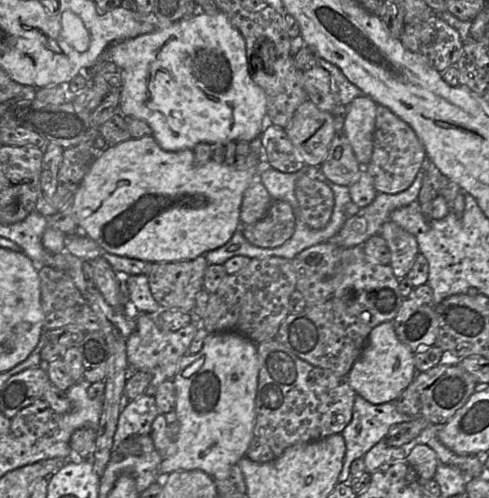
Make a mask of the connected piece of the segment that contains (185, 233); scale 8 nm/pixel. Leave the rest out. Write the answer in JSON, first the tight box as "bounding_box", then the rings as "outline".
{"bounding_box":[73,134,269,263],"outline":[[[152,134],[141,138],[131,138],[115,146],[106,147],[105,150],[93,159],[73,194],[73,211],[80,231],[111,254],[151,263],[194,260],[200,255],[223,246],[231,239],[235,231],[242,225],[240,221],[240,207],[244,191],[251,183],[260,181],[261,173],[269,167],[267,161],[260,161],[253,154],[249,154],[245,162],[240,165],[228,165],[224,162],[218,163],[211,159],[204,165],[197,165],[194,161],[192,149],[184,149],[177,152],[165,151],[158,145]]]}

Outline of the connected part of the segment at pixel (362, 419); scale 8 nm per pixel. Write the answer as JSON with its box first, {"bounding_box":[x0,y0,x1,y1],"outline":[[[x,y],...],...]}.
{"bounding_box":[338,394,419,482],"outline":[[[356,394],[351,421],[341,432],[346,452],[338,482],[347,480],[351,463],[362,458],[374,445],[384,439],[392,425],[410,422],[417,417],[419,416],[399,412],[394,402],[372,404]]]}

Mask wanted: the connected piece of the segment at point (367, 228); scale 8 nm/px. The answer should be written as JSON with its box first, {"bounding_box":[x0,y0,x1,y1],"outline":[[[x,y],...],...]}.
{"bounding_box":[327,168,423,248],"outline":[[[422,168],[413,184],[397,194],[377,193],[366,207],[348,218],[337,234],[327,242],[341,248],[362,246],[369,238],[378,233],[381,225],[390,219],[391,213],[401,207],[417,201],[423,183]]]}

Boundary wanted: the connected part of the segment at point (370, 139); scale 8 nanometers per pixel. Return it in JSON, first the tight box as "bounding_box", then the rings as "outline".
{"bounding_box":[343,95,377,168],"outline":[[[361,95],[345,107],[343,132],[359,164],[364,168],[370,162],[373,152],[377,103],[371,97]]]}

